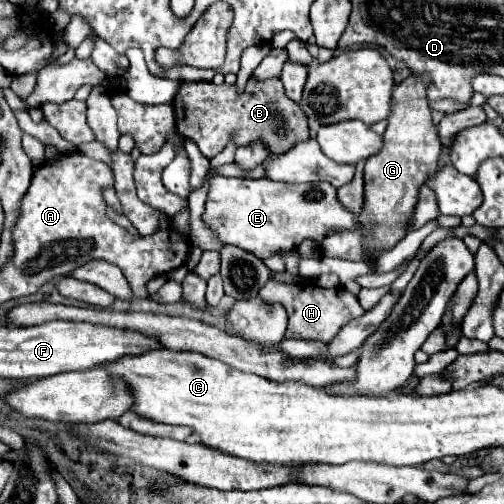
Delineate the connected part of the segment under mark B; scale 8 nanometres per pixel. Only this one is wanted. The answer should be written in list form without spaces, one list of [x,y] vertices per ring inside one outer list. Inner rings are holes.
[[[249,79],[243,95],[235,93],[235,85],[209,83],[207,89],[207,83],[181,83],[173,105],[177,131],[181,131],[185,139],[195,141],[207,159],[215,157],[227,145],[229,137],[235,137],[237,145],[261,139],[275,155],[289,151],[299,141],[309,139],[307,117],[297,103],[285,97],[281,81]]]

